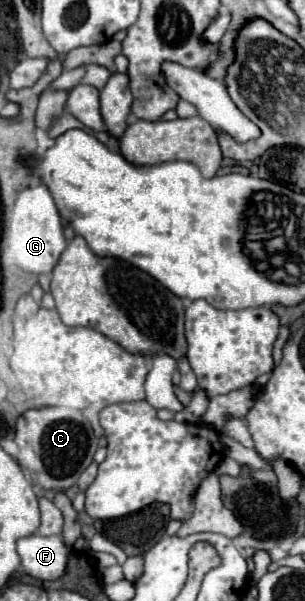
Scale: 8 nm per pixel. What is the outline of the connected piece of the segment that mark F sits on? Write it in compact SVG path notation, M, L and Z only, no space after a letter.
M30 534L18 540L16 552L22 560L24 572L32 578L56 580L66 570L68 550L60 536Z

